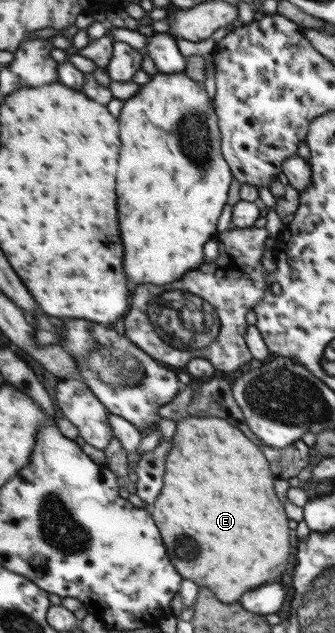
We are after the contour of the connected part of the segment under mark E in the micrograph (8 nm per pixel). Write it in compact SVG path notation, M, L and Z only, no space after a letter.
M190 416L177 420L162 480L162 490L149 509L152 516L156 516L156 524L160 524L160 532L164 532L168 556L172 556L172 564L180 568L180 576L198 586L206 586L220 601L228 604L286 570L292 546L282 504L272 490L274 478L262 452L242 436L240 430L218 418Z

